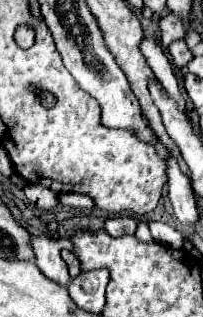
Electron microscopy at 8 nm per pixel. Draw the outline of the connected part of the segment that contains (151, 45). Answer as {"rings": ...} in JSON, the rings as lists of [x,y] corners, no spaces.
{"rings":[[[145,37],[143,43],[141,43],[141,53],[145,55],[149,67],[153,69],[153,73],[157,75],[157,79],[161,81],[161,85],[165,87],[165,91],[177,101],[179,111],[187,113],[187,109],[185,109],[185,99],[183,99],[181,91],[179,91],[177,77],[173,75],[173,67],[171,67],[171,63],[169,63],[165,51],[161,49],[161,45],[159,45],[157,41],[151,41],[151,39]]]}

